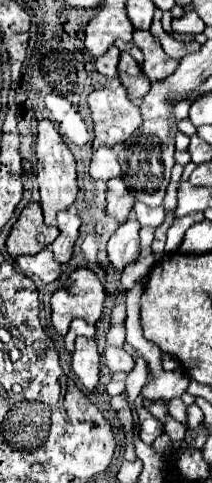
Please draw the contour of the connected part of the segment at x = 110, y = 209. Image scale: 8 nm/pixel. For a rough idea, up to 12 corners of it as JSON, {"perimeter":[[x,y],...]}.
{"perimeter":[[109,179],[107,213],[127,221],[135,203],[123,179]]}

